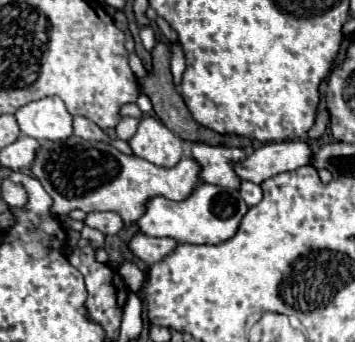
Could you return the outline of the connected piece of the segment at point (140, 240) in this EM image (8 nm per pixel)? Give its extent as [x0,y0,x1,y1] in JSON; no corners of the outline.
[127,233,177,265]

